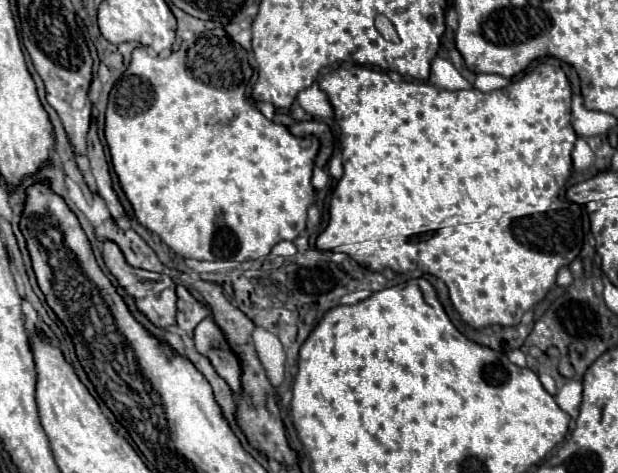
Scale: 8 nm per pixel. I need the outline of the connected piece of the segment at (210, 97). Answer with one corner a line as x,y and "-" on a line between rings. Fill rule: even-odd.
211,29
211,31
203,31
199,35
193,35
191,39
185,39
179,53
171,53
171,57
165,57
165,59
151,57
147,53
147,49
137,47
133,51
127,71
119,77
119,81
113,85
113,89
109,93
109,105
107,105
107,115
105,115
105,139
107,139
109,151
111,151
111,163
117,173
117,179
121,183
121,189
125,191
125,197
133,205
135,219
143,227
147,227
149,231
159,235
161,241
167,243
167,247
181,257
191,257
191,259
199,259
199,261
259,259
259,257
269,255
269,251
275,243
285,241
285,239
295,239
305,229
307,207
313,201
311,173
313,173
315,155
319,151
319,141
317,141
317,137
313,137
309,141
297,139
289,133
287,127
273,123
259,109
255,109
245,99
245,87
247,87
247,81
251,79
251,73
253,71
247,61
245,49
241,49
241,53
239,53
223,29

